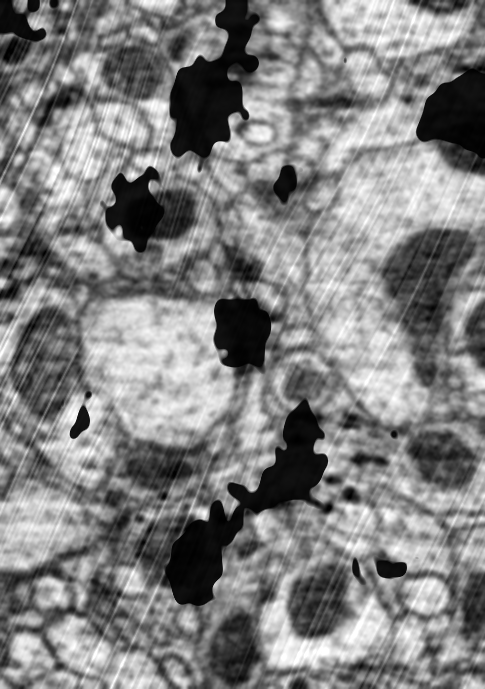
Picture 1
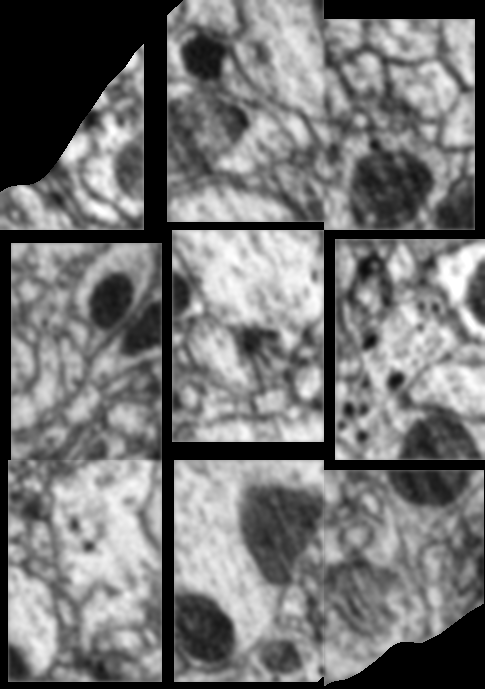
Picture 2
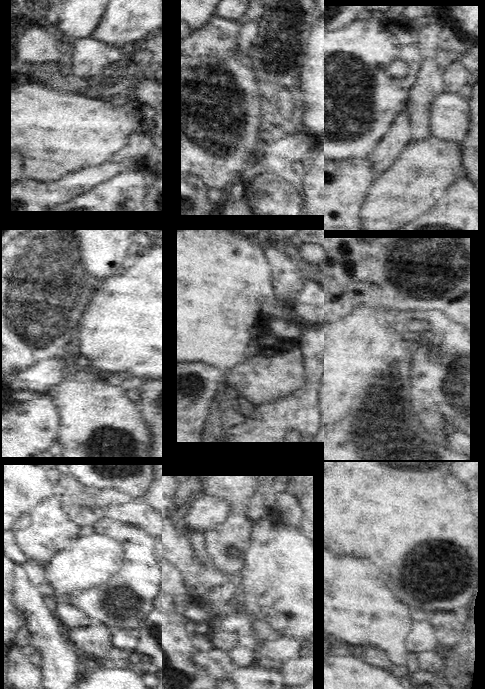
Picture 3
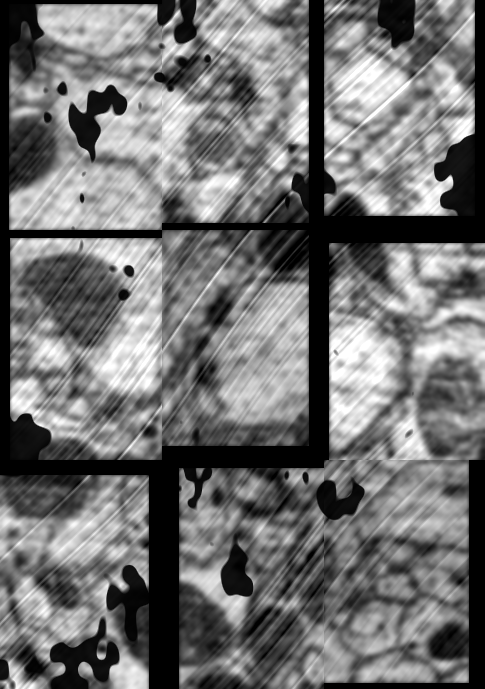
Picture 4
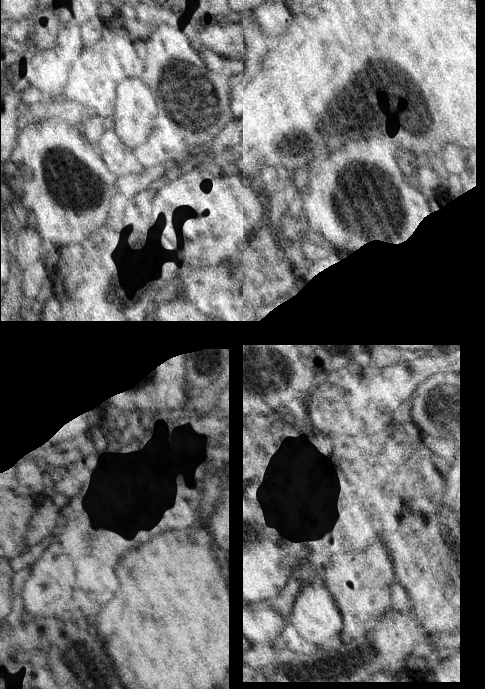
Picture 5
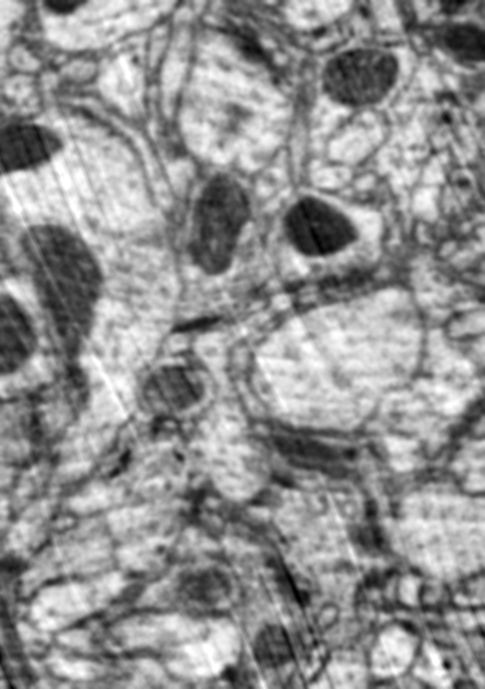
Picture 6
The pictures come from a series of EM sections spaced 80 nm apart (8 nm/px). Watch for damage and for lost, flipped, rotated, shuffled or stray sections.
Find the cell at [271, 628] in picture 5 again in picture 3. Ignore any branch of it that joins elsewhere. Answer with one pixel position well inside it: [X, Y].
[429, 81]

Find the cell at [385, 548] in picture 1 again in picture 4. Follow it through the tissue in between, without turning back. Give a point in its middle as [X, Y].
[76, 541]

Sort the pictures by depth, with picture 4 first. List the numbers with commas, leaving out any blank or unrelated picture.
4, 2, 3, 1, 5, 6

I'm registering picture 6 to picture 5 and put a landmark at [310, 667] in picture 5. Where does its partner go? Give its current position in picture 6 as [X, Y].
[7, 634]

